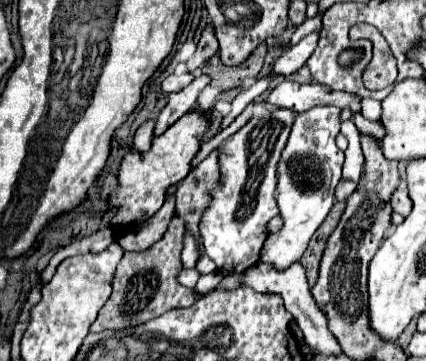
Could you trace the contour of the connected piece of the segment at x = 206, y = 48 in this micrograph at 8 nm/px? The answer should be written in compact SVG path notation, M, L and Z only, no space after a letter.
M206 25L206 27L204 27L204 33L202 33L202 39L200 39L200 43L198 43L198 49L196 49L196 53L194 53L194 57L190 59L190 63L186 63L186 65L188 65L188 71L194 71L194 69L200 67L208 57L212 57L214 53L218 53L216 37L214 37L212 33L214 33L212 25Z

